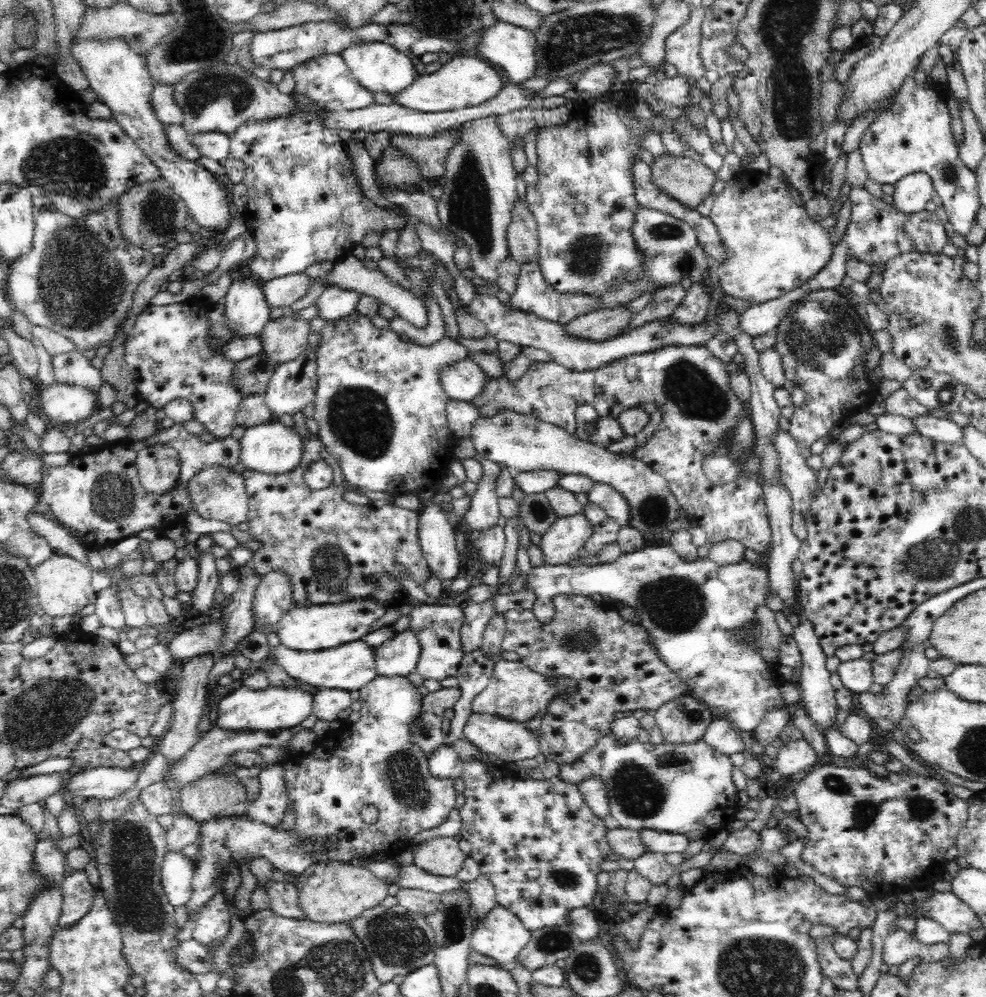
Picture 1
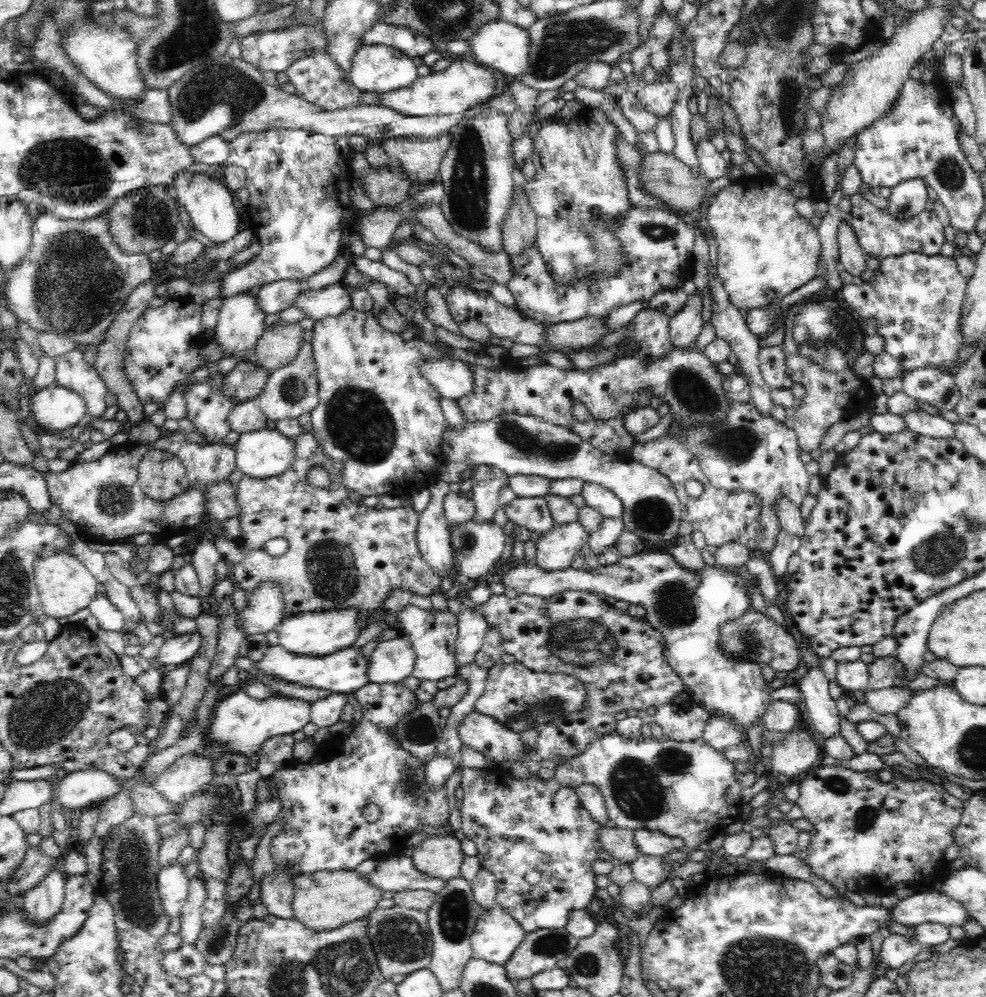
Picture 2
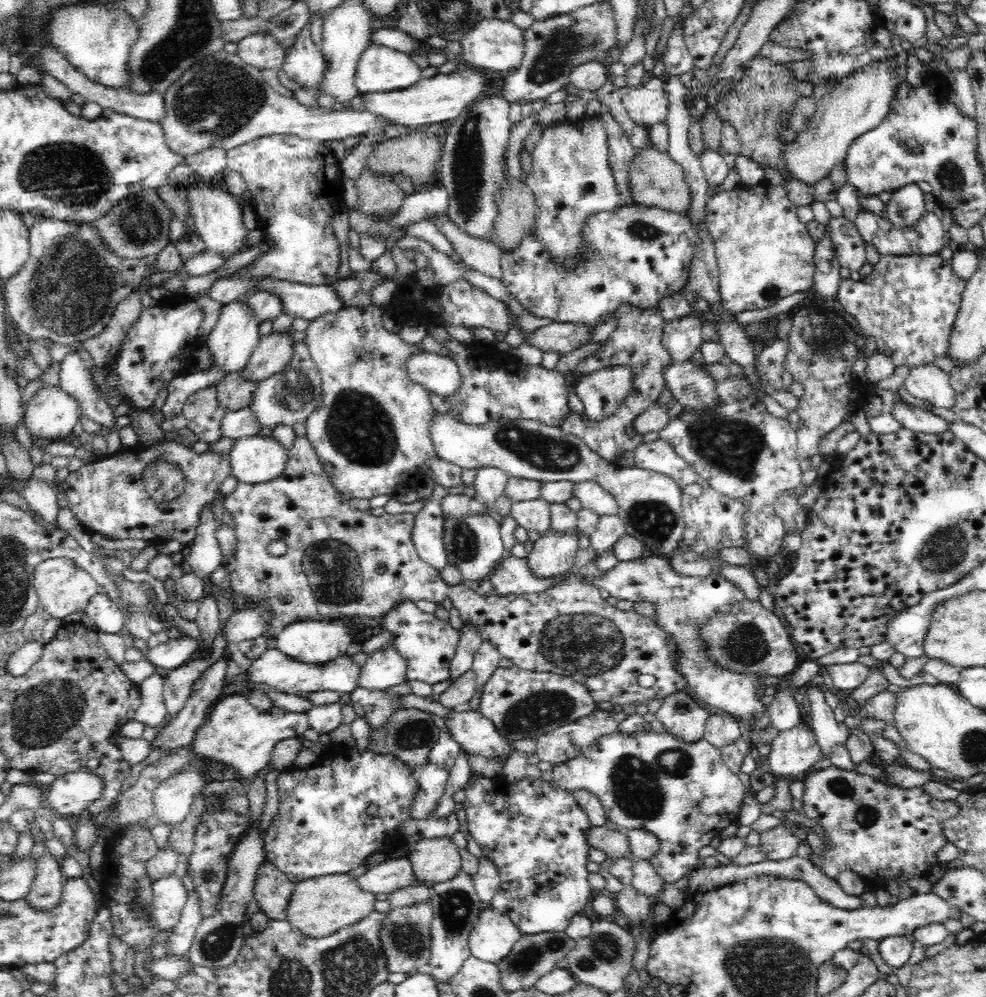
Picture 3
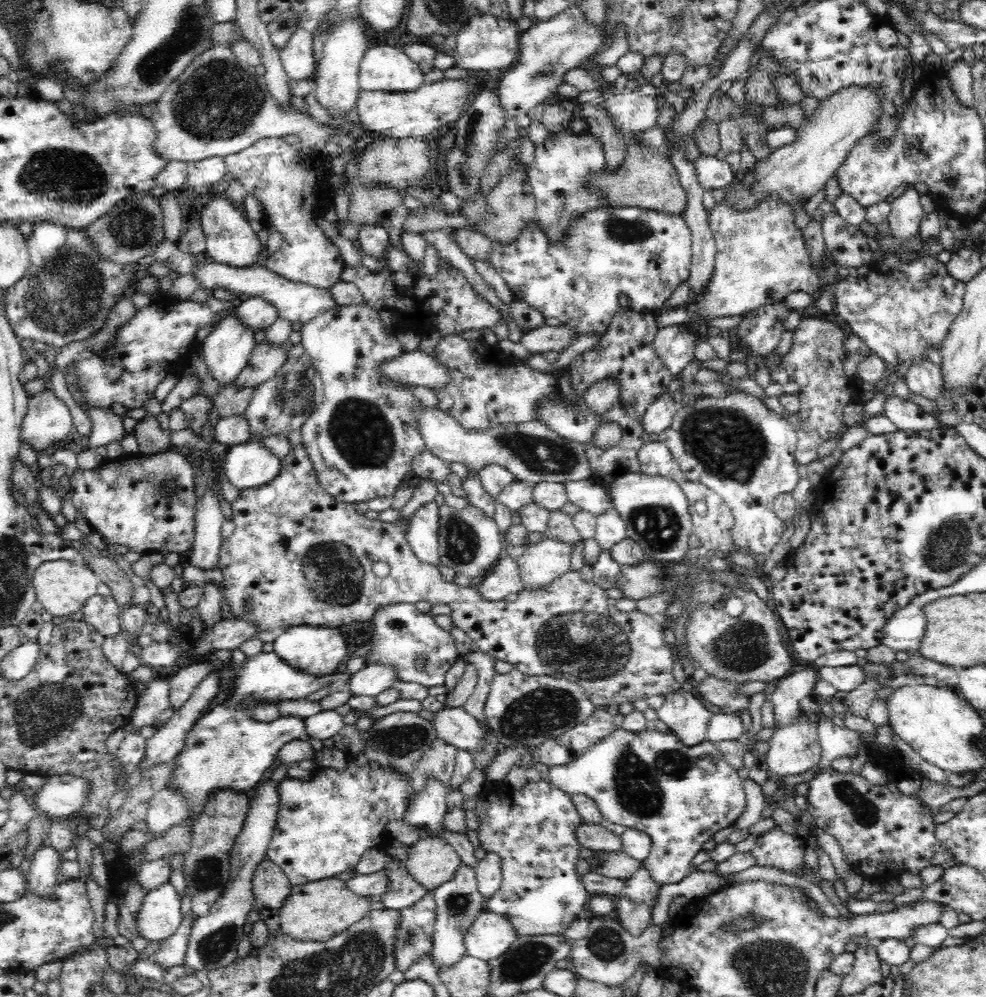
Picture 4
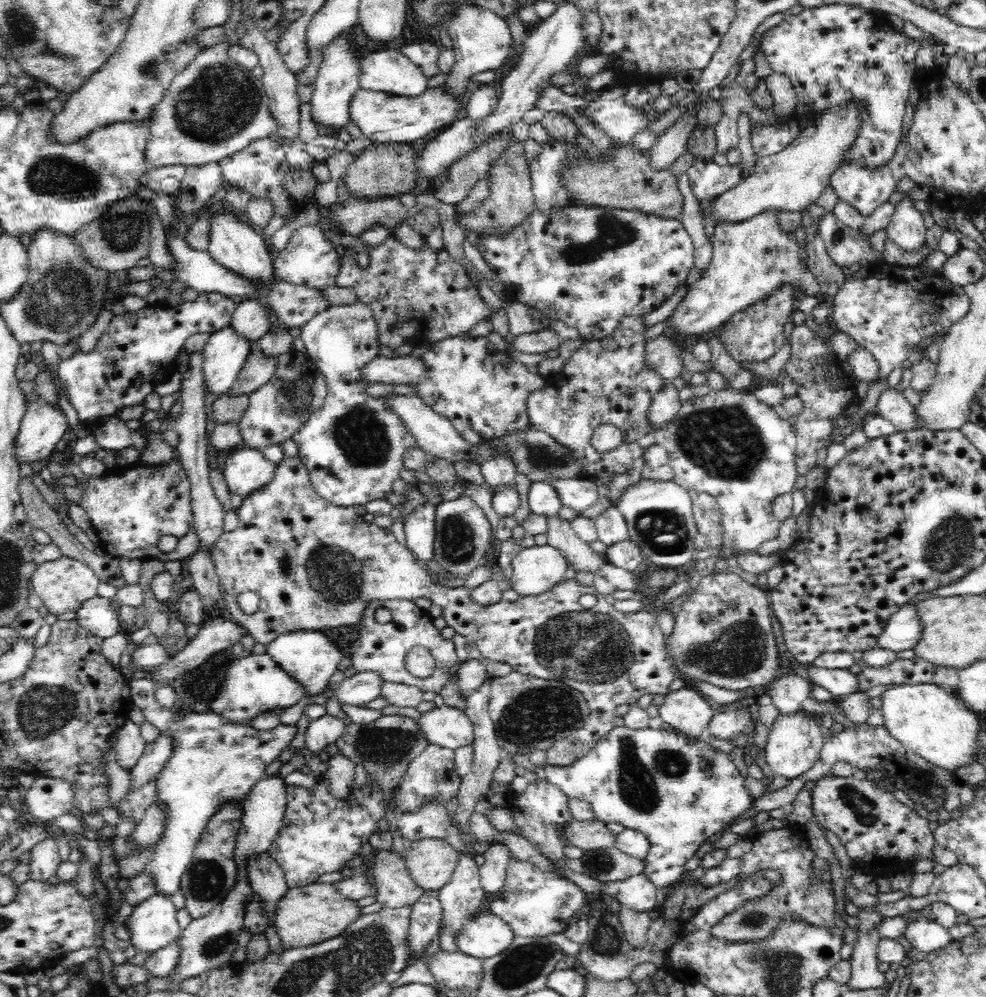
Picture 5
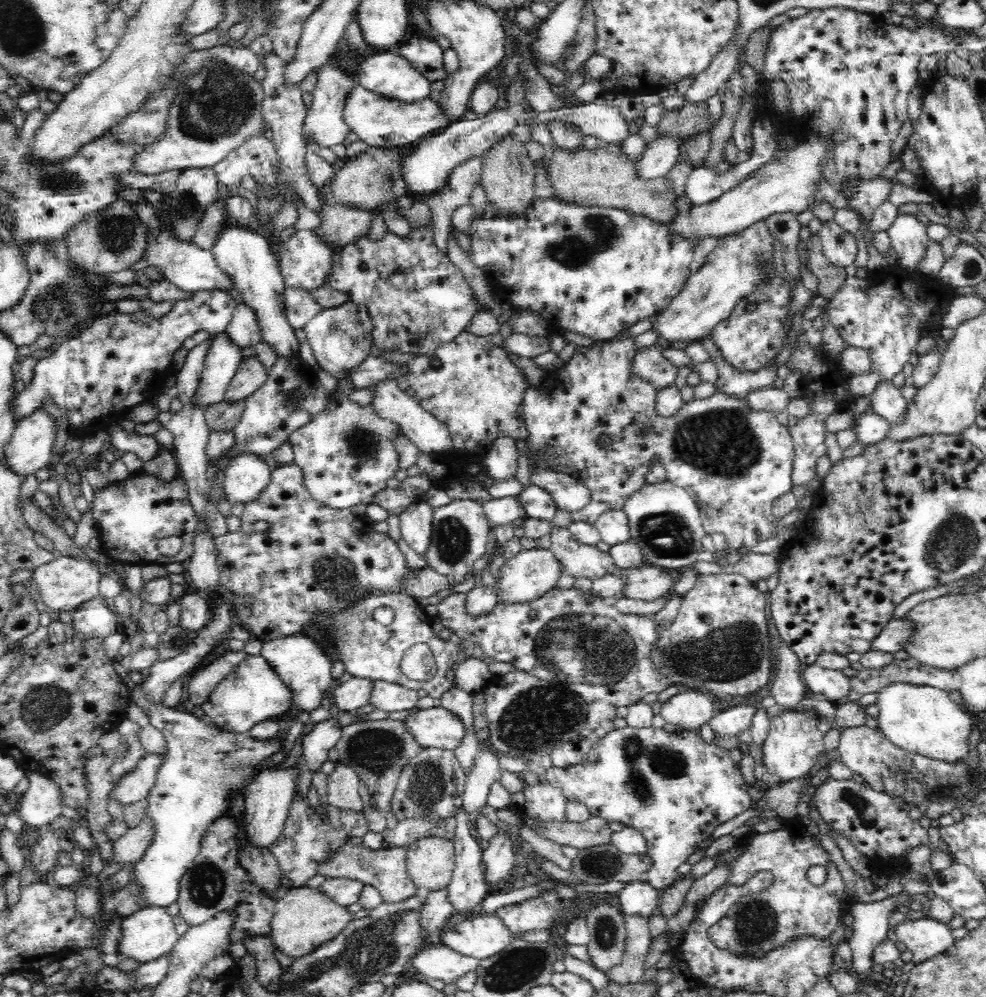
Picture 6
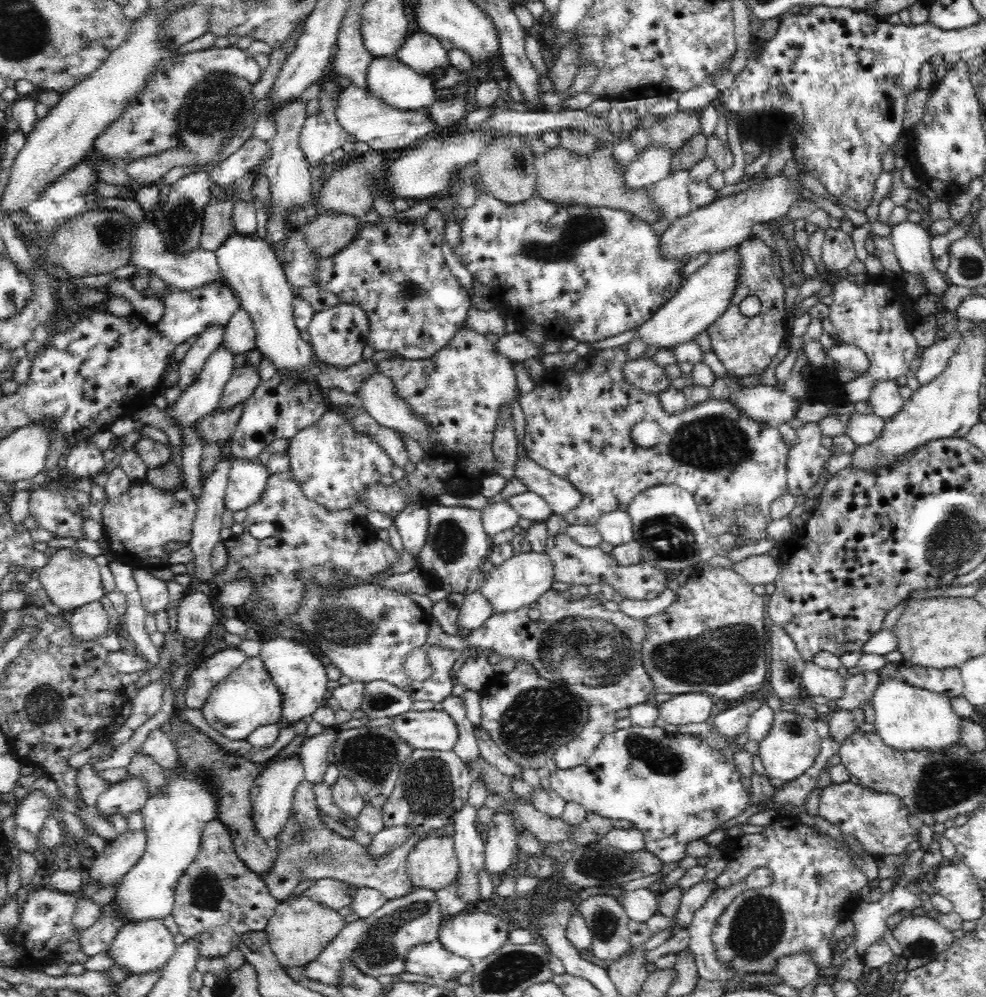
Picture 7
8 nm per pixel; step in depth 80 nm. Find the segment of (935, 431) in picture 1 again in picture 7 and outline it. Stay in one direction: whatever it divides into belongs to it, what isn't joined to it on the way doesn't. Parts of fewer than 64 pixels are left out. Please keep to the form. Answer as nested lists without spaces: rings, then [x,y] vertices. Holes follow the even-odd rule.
[[[880,380],[880,382],[876,382],[872,386],[867,400],[872,405],[872,409],[874,409],[874,415],[885,422],[899,414],[905,404],[895,380]]]

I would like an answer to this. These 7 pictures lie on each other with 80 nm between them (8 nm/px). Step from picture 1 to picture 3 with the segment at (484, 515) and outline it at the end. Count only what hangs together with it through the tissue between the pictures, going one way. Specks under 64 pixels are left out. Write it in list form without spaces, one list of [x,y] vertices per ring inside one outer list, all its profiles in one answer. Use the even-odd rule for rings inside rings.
[[[484,467],[477,470],[473,487],[475,498],[483,504],[485,512],[492,510],[503,495],[510,476],[503,470],[494,467]]]

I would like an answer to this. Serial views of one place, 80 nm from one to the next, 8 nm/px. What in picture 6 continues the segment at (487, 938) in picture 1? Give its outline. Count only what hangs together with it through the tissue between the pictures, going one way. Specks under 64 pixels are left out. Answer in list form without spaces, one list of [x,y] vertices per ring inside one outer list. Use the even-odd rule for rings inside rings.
[[[477,914],[448,929],[441,936],[449,949],[482,960],[504,950],[515,936],[495,914]]]

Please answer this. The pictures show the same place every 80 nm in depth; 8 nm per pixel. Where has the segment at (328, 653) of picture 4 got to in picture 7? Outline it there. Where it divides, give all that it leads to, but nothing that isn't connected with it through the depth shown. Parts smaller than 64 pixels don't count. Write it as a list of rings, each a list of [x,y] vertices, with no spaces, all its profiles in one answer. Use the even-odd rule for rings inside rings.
[[[282,637],[264,638],[261,644],[260,658],[268,669],[272,681],[282,693],[281,726],[291,726],[312,714],[320,705],[326,702],[332,684],[326,675],[326,665],[318,654],[310,650],[304,642]]]

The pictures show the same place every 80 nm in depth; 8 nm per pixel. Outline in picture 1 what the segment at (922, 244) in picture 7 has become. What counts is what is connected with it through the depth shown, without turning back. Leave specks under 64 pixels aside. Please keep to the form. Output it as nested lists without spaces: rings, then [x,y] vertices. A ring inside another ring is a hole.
[[[914,172],[901,178],[895,185],[894,207],[906,214],[920,212],[935,193],[932,177],[926,172]]]

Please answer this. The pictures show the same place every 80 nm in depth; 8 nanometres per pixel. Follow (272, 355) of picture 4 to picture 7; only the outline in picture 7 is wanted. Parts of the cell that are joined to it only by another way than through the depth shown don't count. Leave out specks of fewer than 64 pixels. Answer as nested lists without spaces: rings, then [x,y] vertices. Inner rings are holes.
[[[239,363],[222,390],[217,410],[232,410],[236,404],[250,398],[260,382],[262,379],[256,367]]]

